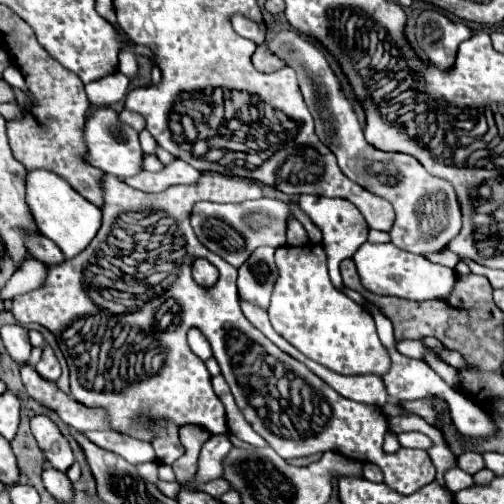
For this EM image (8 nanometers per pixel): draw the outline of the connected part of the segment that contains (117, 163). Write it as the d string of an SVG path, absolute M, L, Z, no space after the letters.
M98 108L84 126L84 138L86 138L86 146L88 146L88 156L86 160L104 170L106 174L118 176L118 178L130 178L140 174L142 168L142 160L144 160L144 152L138 144L138 132L134 132L130 126L122 124L118 120L118 114L112 108Z

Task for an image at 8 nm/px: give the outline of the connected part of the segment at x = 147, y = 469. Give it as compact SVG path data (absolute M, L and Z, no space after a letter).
M156 460L136 464L136 472L138 472L144 480L148 480L148 482L152 482L152 484L158 482L158 468L160 468L160 464L158 464Z

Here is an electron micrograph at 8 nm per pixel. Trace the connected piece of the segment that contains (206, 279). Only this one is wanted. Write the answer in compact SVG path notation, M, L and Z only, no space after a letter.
M204 258L194 260L192 274L194 274L194 280L198 280L198 284L202 286L212 286L218 280L218 270Z

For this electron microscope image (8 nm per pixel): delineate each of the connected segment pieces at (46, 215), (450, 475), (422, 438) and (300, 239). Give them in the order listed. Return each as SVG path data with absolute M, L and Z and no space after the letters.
M32 170L26 176L26 188L28 188L28 206L32 210L32 216L38 224L38 230L50 238L66 258L76 258L98 234L100 222L102 222L102 210L90 204L86 198L82 198L64 178L56 176L48 170Z
M458 466L446 472L446 486L448 486L448 490L452 490L452 492L460 492L460 490L472 486L472 484L474 484L472 476L466 474L464 470L460 470Z
M402 432L398 434L398 442L404 446L404 448L432 448L432 440L426 436L426 434L420 434L420 432Z
M292 218L290 222L288 222L288 232L286 232L286 236L288 236L288 244L290 246L302 246L302 244L308 244L310 240L308 240L308 232L304 230L304 226L296 220L296 218Z

